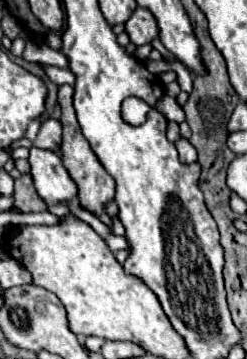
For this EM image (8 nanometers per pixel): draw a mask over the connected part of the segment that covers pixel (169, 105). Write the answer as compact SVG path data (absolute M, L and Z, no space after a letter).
M165 95L165 97L159 101L159 111L161 111L167 119L173 119L175 123L185 121L185 113L183 113L181 105L179 105L173 97L167 97L167 95Z

